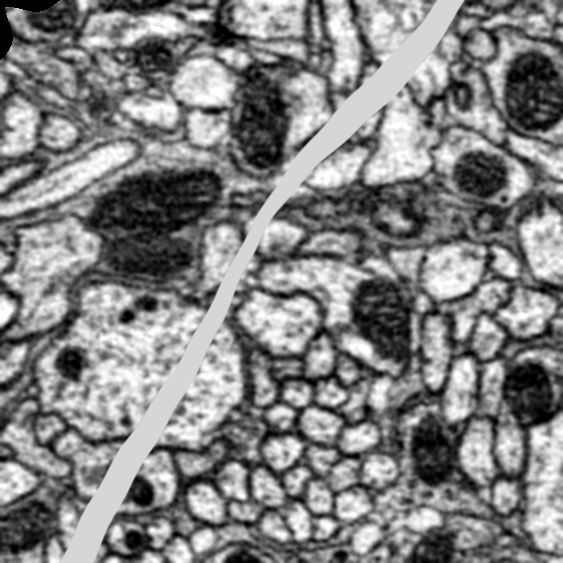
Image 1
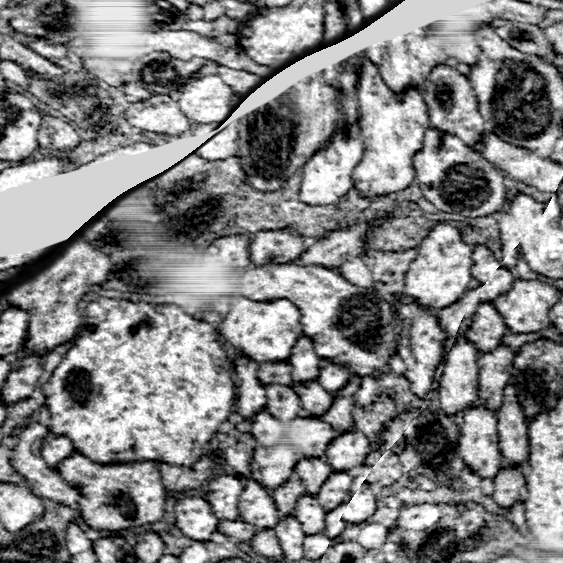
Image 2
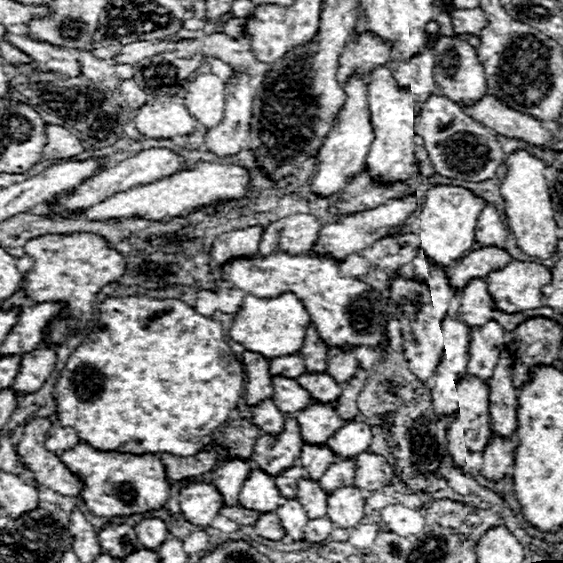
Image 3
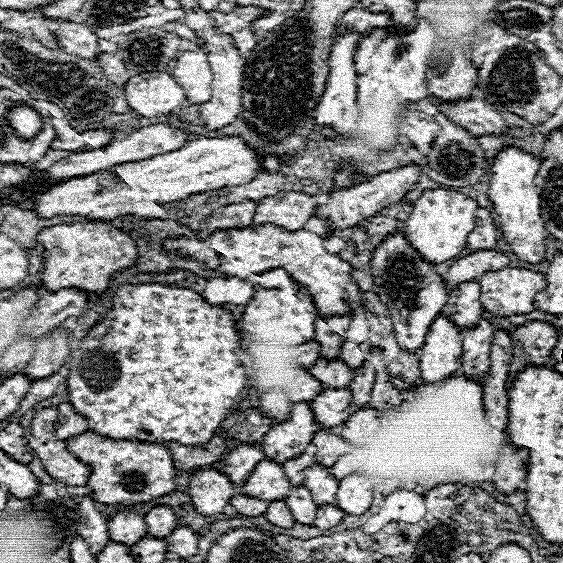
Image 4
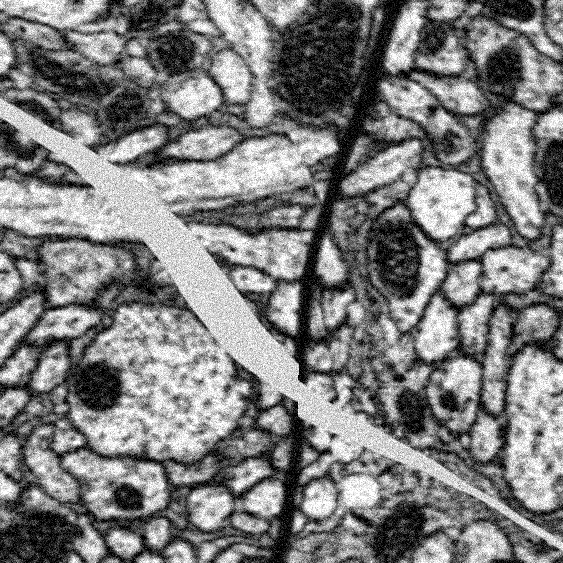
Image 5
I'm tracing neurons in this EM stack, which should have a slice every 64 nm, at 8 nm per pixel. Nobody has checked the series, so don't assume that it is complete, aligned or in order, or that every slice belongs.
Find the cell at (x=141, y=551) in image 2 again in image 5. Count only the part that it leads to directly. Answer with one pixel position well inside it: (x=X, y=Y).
(x=157, y=534)

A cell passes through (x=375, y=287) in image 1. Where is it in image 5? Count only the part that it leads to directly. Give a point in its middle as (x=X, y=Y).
(x=289, y=256)

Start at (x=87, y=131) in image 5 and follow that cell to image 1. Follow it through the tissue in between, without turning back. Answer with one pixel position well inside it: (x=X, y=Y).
(x=57, y=134)

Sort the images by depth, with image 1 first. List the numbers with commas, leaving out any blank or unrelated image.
1, 2, 3, 4, 5

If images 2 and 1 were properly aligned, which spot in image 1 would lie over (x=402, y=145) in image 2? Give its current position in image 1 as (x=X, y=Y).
(x=418, y=136)

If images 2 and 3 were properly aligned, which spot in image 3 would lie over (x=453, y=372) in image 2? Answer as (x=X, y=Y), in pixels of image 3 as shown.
(x=445, y=384)

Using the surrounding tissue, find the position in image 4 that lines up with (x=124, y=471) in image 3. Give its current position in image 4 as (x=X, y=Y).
(x=133, y=463)

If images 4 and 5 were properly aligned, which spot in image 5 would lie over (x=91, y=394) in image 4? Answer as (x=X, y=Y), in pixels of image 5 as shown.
(x=88, y=415)

